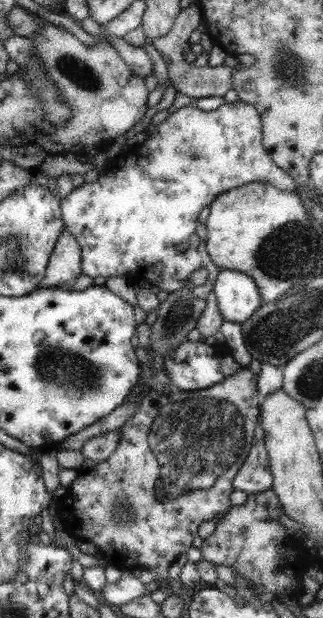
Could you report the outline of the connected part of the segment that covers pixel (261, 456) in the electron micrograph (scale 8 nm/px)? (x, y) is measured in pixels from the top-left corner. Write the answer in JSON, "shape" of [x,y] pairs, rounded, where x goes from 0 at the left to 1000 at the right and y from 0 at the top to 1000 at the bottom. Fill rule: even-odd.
{"shape":[[[817,710],[786,718],[768,741],[721,775],[721,793],[755,794],[762,799],[817,794],[839,788],[842,772],[830,757],[827,730]]]}

